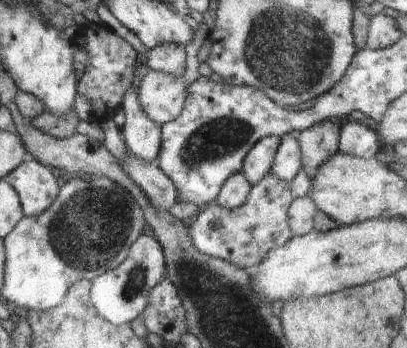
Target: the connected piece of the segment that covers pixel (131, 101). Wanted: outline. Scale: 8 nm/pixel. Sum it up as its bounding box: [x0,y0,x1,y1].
[120,88,161,163]

